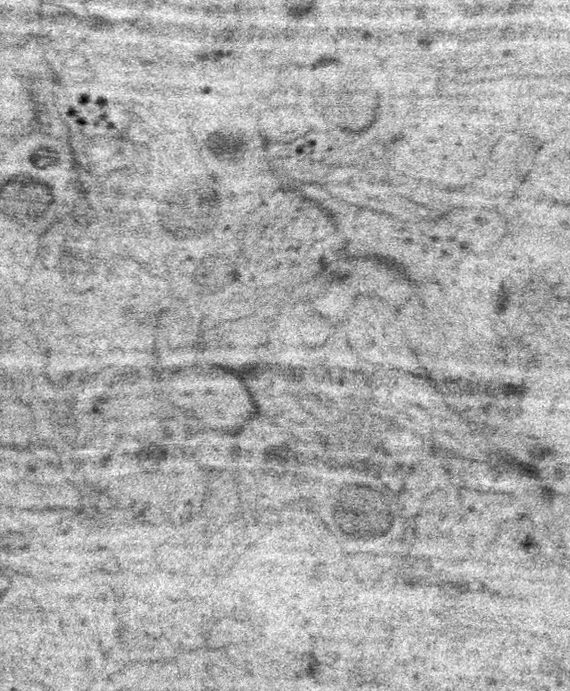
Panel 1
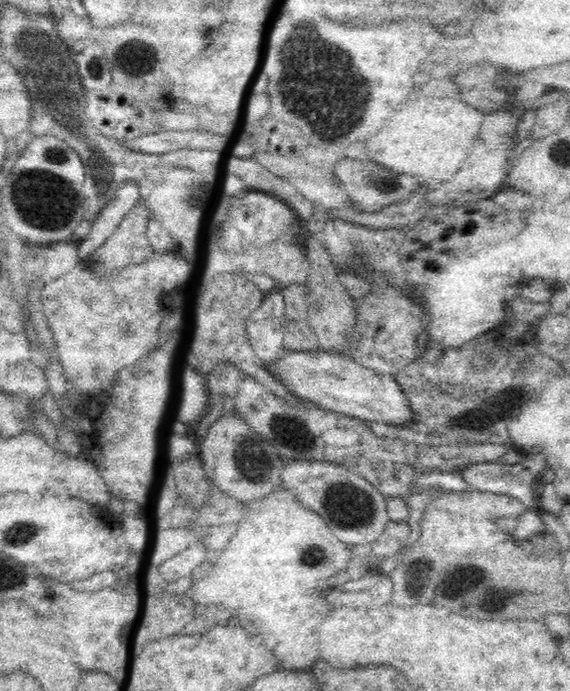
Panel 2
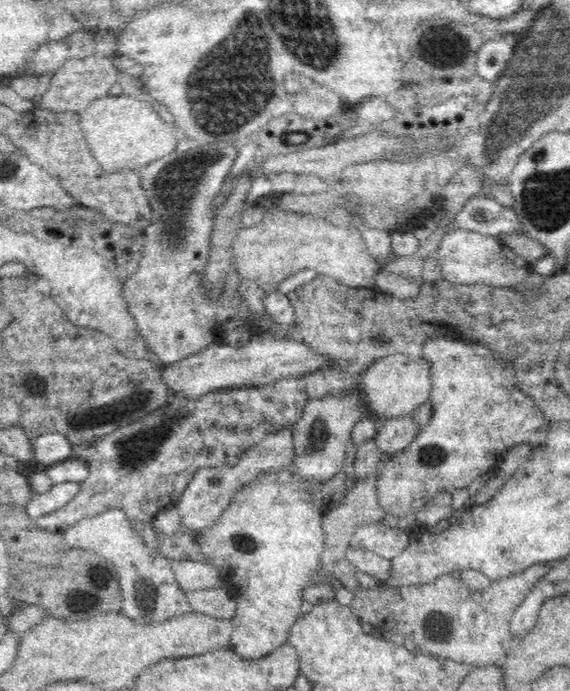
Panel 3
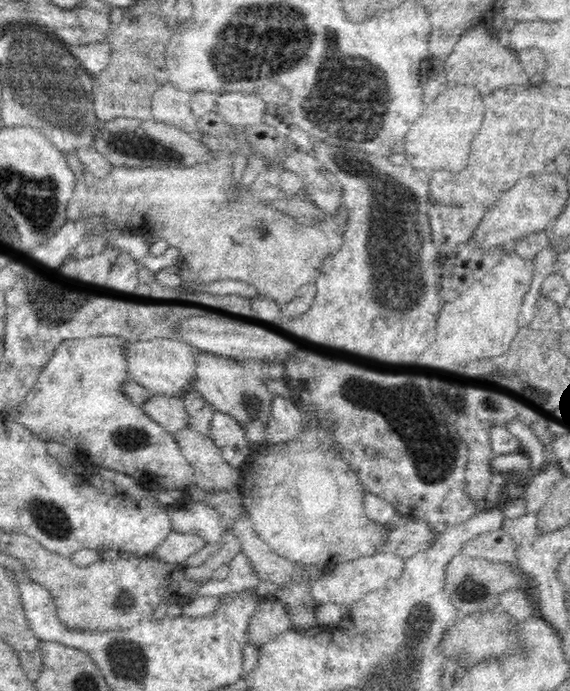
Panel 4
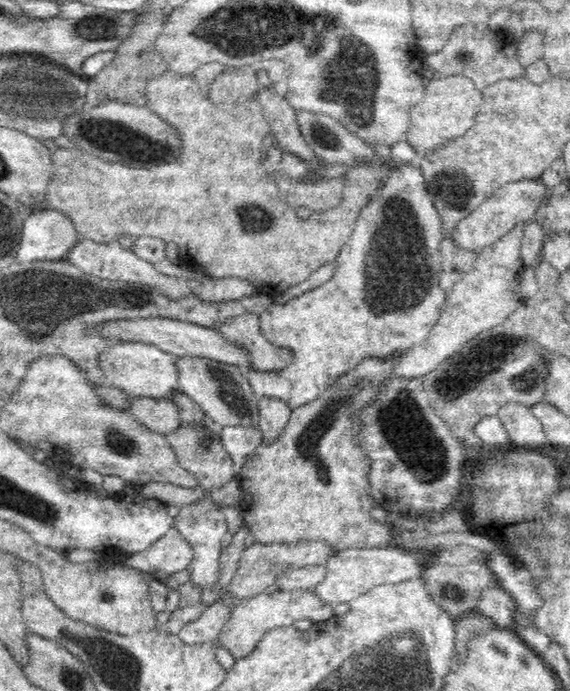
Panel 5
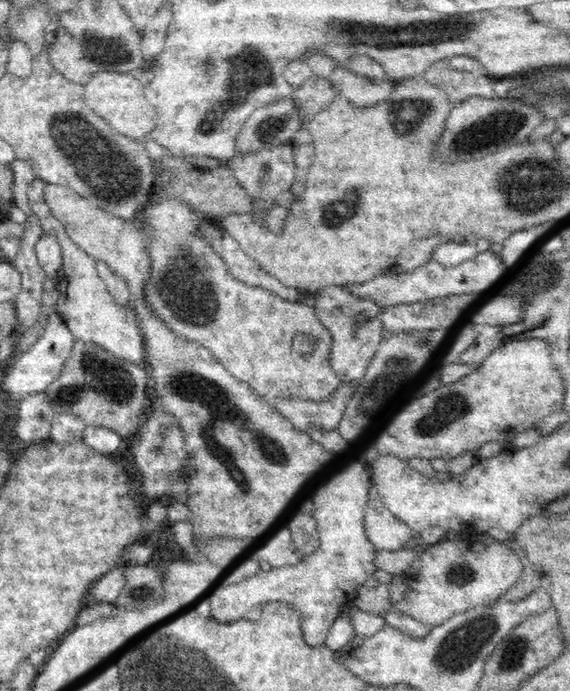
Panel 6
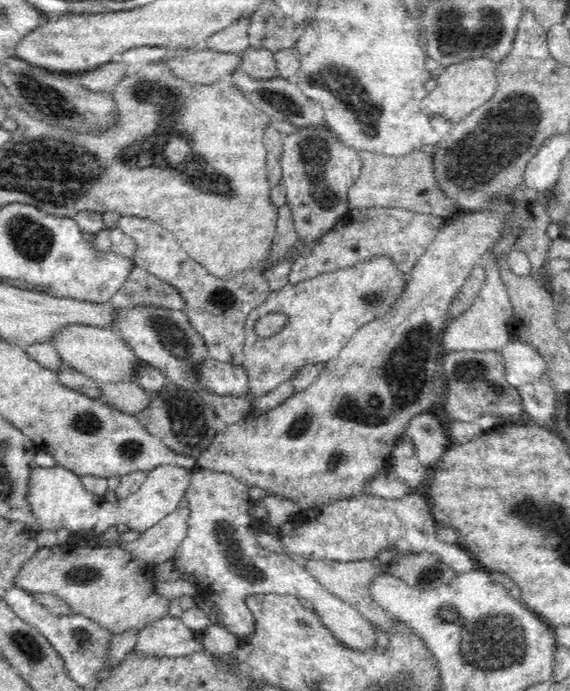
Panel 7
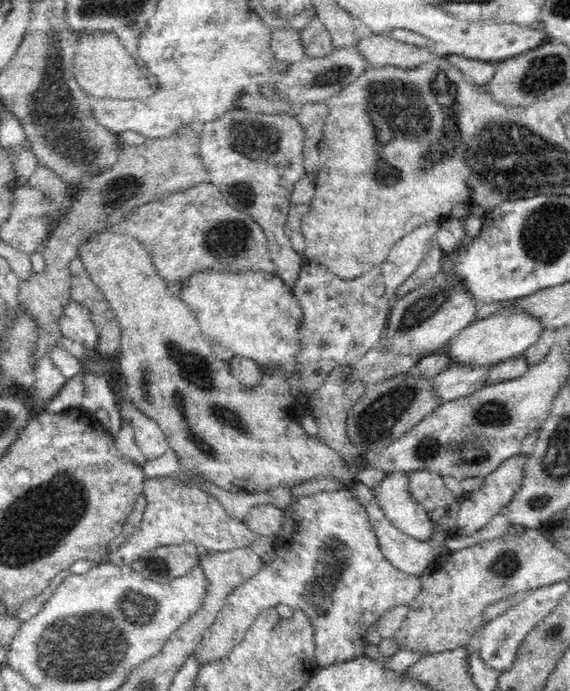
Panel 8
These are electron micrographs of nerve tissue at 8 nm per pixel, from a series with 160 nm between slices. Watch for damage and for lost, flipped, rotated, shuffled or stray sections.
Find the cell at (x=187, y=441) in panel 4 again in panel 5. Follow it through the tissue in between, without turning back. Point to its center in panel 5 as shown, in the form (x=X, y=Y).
(x=199, y=451)

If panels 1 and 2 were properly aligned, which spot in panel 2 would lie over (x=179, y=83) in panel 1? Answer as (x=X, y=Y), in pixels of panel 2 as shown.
(x=178, y=80)

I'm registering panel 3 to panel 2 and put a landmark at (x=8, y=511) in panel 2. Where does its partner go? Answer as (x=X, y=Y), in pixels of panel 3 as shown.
(x=568, y=509)

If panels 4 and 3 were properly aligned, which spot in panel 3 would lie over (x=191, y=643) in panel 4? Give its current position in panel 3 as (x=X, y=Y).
(x=373, y=661)

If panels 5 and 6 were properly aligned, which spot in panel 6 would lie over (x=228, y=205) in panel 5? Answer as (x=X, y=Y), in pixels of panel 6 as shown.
(x=347, y=212)

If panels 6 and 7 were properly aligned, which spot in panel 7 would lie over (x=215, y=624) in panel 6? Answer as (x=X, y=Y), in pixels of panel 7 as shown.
(x=356, y=637)

